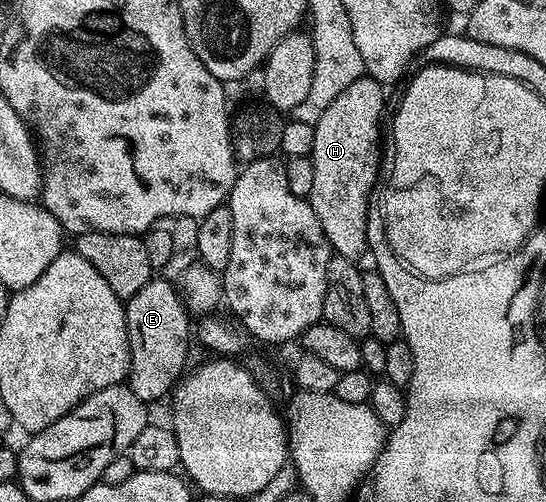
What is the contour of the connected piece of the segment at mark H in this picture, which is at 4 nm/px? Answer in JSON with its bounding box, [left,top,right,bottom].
[310,76,384,262]

